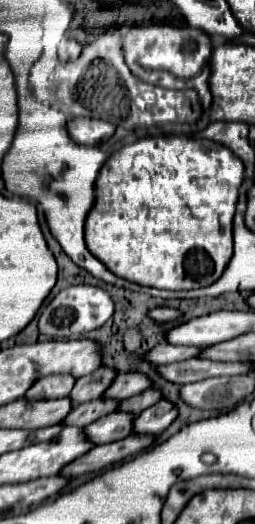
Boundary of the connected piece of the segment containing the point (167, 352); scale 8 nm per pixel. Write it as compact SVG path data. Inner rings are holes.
M158 344L154 346L150 352L144 354L144 360L158 366L158 364L170 364L170 362L180 362L180 360L188 360L194 358L200 350L198 348L190 348L190 346L174 346L174 344Z

